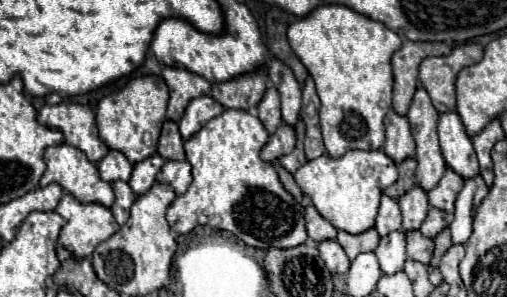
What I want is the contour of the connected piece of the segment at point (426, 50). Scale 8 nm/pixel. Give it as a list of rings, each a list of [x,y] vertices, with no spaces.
[[[406,40],[400,50],[392,56],[392,74],[394,74],[394,94],[392,108],[406,116],[416,84],[418,84],[418,66],[428,56],[450,54],[450,46],[442,42],[412,42]]]

